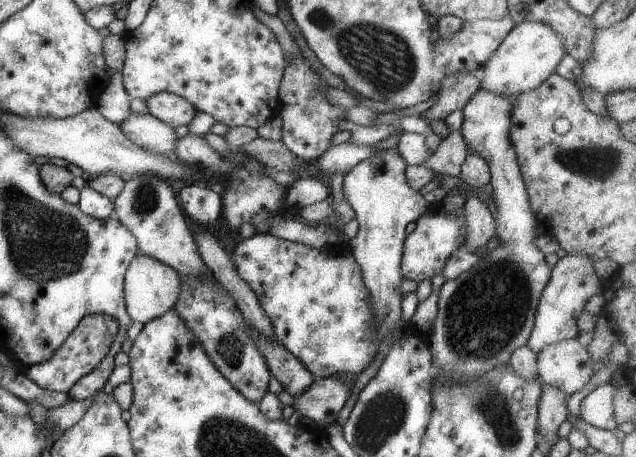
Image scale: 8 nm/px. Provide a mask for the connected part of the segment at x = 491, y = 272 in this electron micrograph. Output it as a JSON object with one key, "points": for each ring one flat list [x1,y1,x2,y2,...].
{"points":[[477,88,469,101,462,107,462,123,460,135,464,144,477,152,488,165,493,189,493,201,496,205,497,220,494,235,499,239,499,247,490,251,487,257,480,257,478,262,456,278,445,280,438,292,436,316,429,335,425,337,430,349,430,365,435,376,443,376,446,370,452,370,465,378,471,375,480,376,492,370,505,366,511,354,520,347,527,345,534,326,536,307,545,285,550,278,551,267,545,263,544,255,535,247,534,226,536,219,530,210,527,192,518,168,516,153,509,139,510,111,516,97,506,98,491,90]]}

